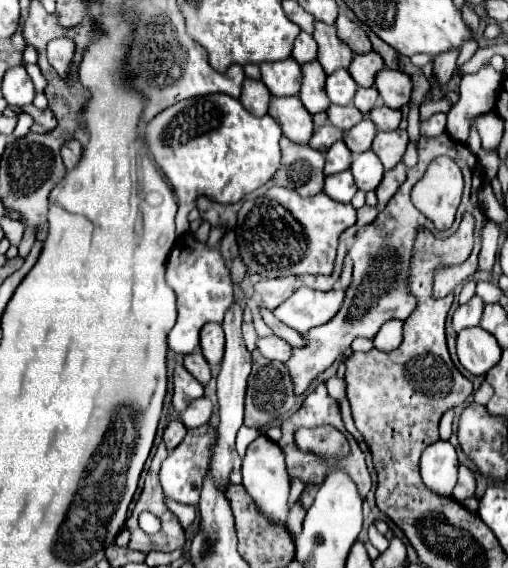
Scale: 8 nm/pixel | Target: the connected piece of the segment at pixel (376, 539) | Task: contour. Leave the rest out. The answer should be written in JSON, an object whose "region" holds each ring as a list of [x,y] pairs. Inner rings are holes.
{"region":[[[371,524],[369,526],[369,540],[370,542],[380,551],[384,552],[388,546],[389,546],[389,541],[382,535],[380,534],[377,529],[375,528],[374,524]]]}

